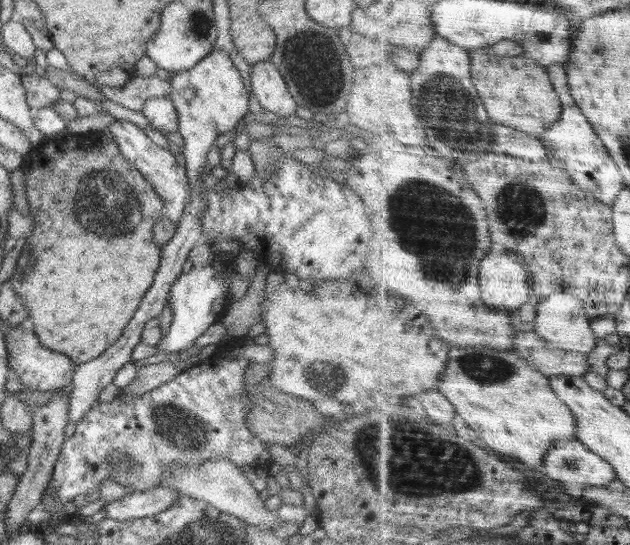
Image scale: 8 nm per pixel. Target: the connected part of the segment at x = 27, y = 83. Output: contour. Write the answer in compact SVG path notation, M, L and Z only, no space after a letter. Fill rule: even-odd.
M42 71L23 72L22 85L26 90L26 101L33 109L52 107L60 101L60 89L55 87Z

